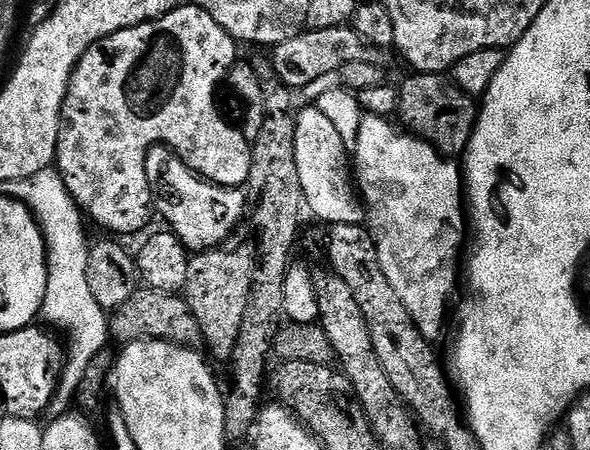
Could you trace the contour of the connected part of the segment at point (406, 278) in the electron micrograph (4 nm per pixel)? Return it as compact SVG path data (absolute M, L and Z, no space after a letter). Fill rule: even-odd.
M365 115L361 119L360 129L354 138L354 180L362 197L366 227L377 248L382 273L406 306L418 331L429 342L436 342L444 328L444 319L447 316L449 319L450 305L457 295L456 279L462 276L460 251L464 248L464 224L466 228L466 180L461 165L455 159L392 123L391 119L383 116Z

